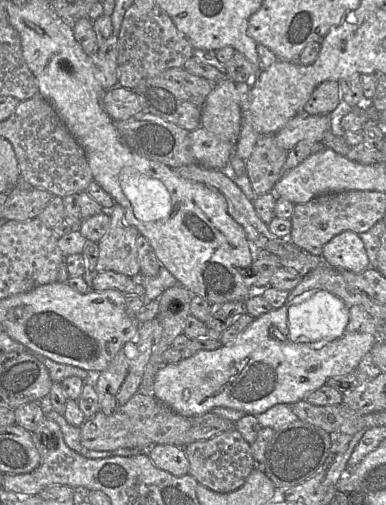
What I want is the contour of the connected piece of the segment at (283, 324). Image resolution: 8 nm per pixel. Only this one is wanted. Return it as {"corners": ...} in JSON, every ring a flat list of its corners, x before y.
{"corners":[[319,290,307,299,304,299,304,295,298,298,290,298,286,307,273,308,271,311,260,316,270,318,270,325,275,326,282,336,289,332,288,338,292,342,315,343,338,338,346,328,349,313,340,298,328,291]]}

